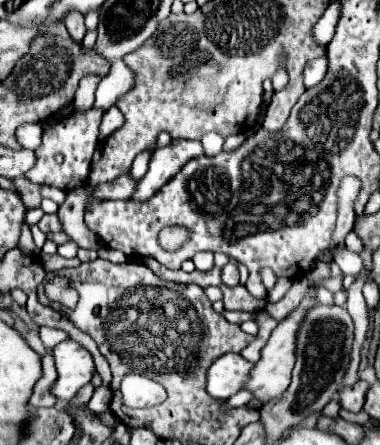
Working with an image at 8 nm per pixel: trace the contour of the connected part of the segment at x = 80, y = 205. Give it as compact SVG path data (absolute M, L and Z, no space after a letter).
M82 186L80 190L72 190L66 194L66 200L58 208L58 218L62 224L62 232L70 236L80 248L98 250L100 240L86 228L84 224L84 204L90 194L90 186Z

